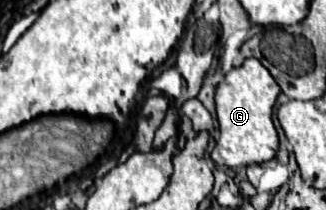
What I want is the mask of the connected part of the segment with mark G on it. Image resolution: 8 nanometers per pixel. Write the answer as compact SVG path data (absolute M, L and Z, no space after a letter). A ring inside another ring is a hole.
M247 58L243 66L233 68L225 80L217 86L217 118L219 118L219 140L210 153L219 166L239 168L251 162L267 162L275 158L279 150L279 136L273 126L273 106L279 96L279 84L273 80L269 70L257 60Z

